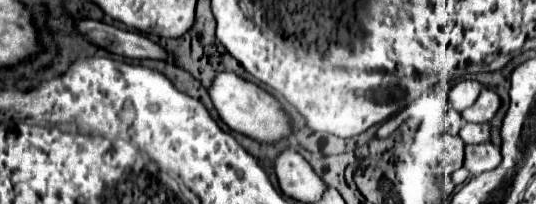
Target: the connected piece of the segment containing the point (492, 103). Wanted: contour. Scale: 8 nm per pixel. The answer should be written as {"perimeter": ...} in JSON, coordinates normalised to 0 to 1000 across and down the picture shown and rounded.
{"perimeter":[[[901,431],[890,500],[882,520],[875,520],[871,539],[864,539],[860,559],[864,559],[868,598],[912,598],[927,559],[931,520],[935,520],[931,471],[920,441]]]}

